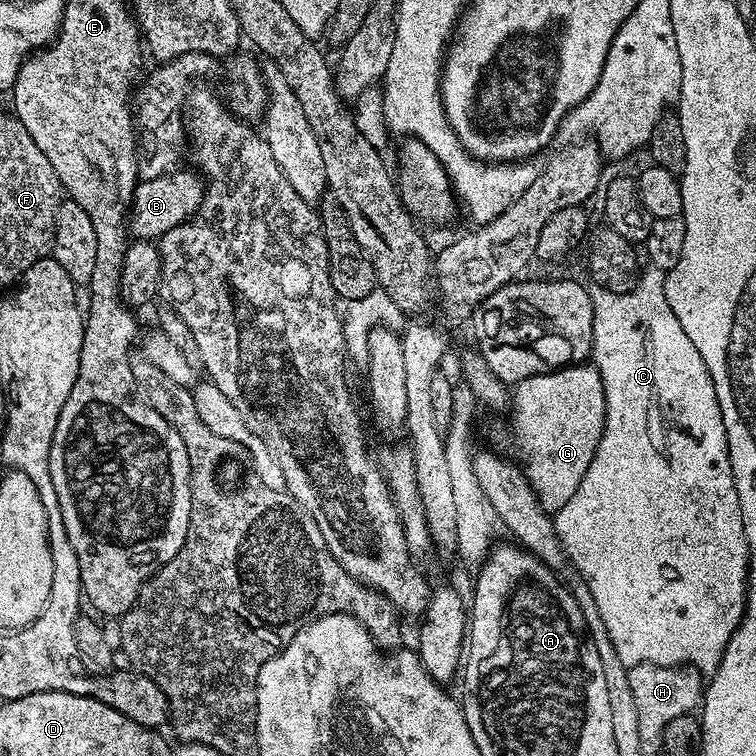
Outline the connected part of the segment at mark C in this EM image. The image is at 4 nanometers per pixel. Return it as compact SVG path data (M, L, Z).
M648 266L639 273L636 285L628 292L611 292L598 287L591 289L594 308L591 359L600 372L604 387L604 429L598 450L586 469L586 478L582 478L578 490L574 490L574 498L570 498L562 510L554 513L554 523L556 536L564 547L569 565L576 568L586 586L590 586L598 614L602 614L602 622L606 624L606 634L610 634L610 642L624 664L657 664L671 668L691 666L701 674L711 674L722 662L722 654L738 630L740 619L744 617L744 603L748 597L748 543L746 530L742 526L742 506L738 506L736 479L730 470L726 426L722 422L718 394L714 394L714 382L710 378L710 370L706 370L702 354L694 350L694 342L690 342L678 318L674 318L674 310L670 310L666 302L664 277L665 273L660 269Z

